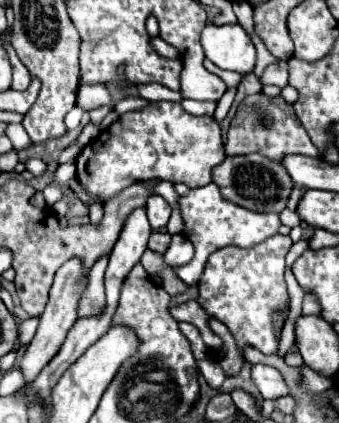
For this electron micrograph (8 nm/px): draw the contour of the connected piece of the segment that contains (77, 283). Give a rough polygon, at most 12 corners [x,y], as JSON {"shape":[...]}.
{"shape":[[79,260],[55,274],[33,342],[17,364],[33,382],[77,320],[87,276]]}

